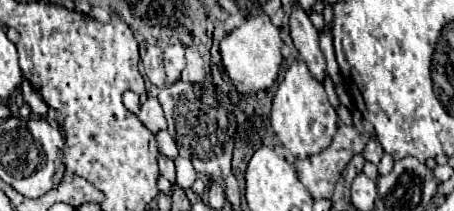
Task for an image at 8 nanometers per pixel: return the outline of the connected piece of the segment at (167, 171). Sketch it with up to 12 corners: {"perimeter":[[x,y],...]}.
{"perimeter":[[162,154],[160,175],[176,182],[174,161]]}

